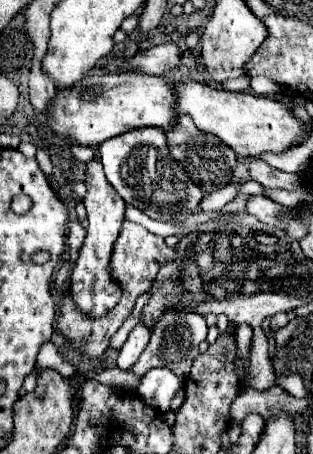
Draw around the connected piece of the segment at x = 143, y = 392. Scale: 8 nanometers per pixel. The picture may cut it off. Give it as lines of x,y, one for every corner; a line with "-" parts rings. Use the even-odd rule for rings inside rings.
154,368
144,374
136,390
144,404
156,408
158,412
166,412
170,408
170,400
180,388
182,380
174,372
168,372
168,368

